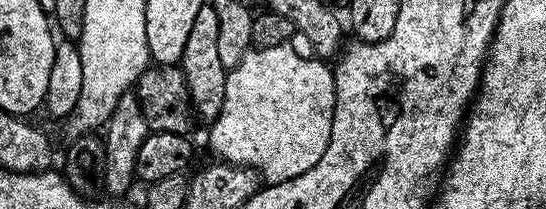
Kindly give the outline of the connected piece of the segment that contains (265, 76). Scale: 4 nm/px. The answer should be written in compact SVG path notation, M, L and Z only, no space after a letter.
M290 44L251 47L226 74L222 113L209 125L210 148L219 161L252 168L266 184L279 184L288 174L307 172L324 154L334 121L334 86L329 63L315 57L300 58Z

